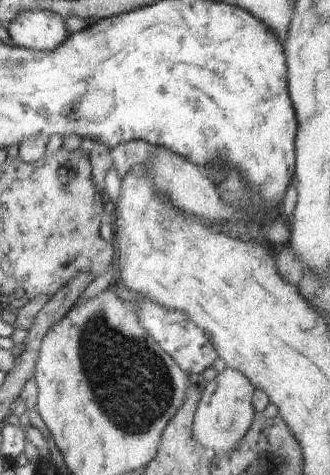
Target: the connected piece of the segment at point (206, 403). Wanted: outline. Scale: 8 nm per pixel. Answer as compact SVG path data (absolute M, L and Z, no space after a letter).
M226 368L208 381L194 415L192 425L194 441L202 449L210 449L216 459L238 449L242 437L248 433L257 416L253 407L254 391L252 383L236 369Z

